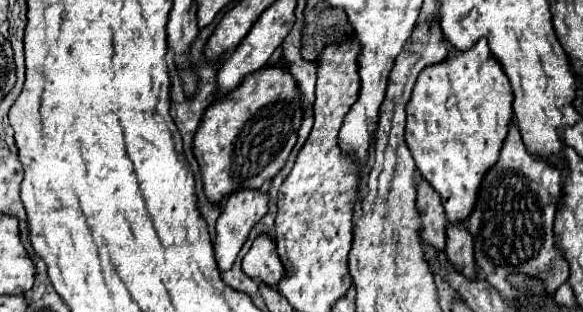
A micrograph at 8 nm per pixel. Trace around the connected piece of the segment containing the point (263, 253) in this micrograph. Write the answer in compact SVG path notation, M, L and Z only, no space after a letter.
M260 235L252 243L248 255L244 255L242 269L248 277L264 285L276 287L280 277L284 277L284 265L276 253L276 243L270 237Z

